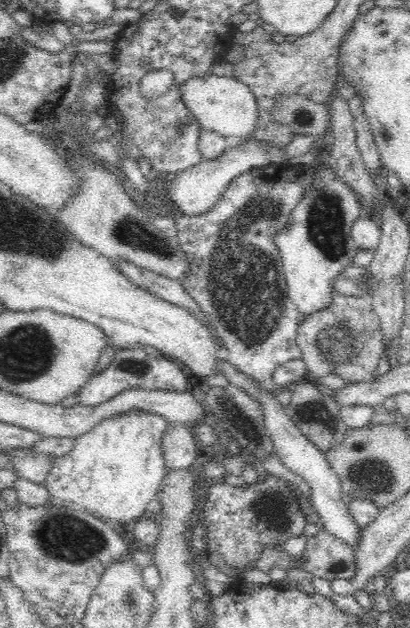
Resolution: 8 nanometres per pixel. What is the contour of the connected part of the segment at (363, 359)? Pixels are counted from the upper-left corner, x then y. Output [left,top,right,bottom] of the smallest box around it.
[297,295,384,384]

